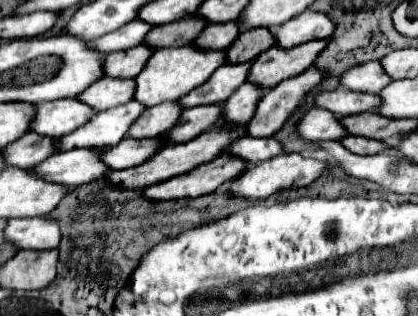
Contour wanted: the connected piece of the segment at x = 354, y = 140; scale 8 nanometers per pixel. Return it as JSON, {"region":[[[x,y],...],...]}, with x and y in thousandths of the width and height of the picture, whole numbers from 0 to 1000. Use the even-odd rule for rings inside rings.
{"region":[[[835,427],[835,434],[816,440],[816,459],[825,459],[835,478],[844,478],[854,491],[902,491],[902,484],[935,472],[926,453],[878,440],[878,434],[854,434],[854,427]]]}

